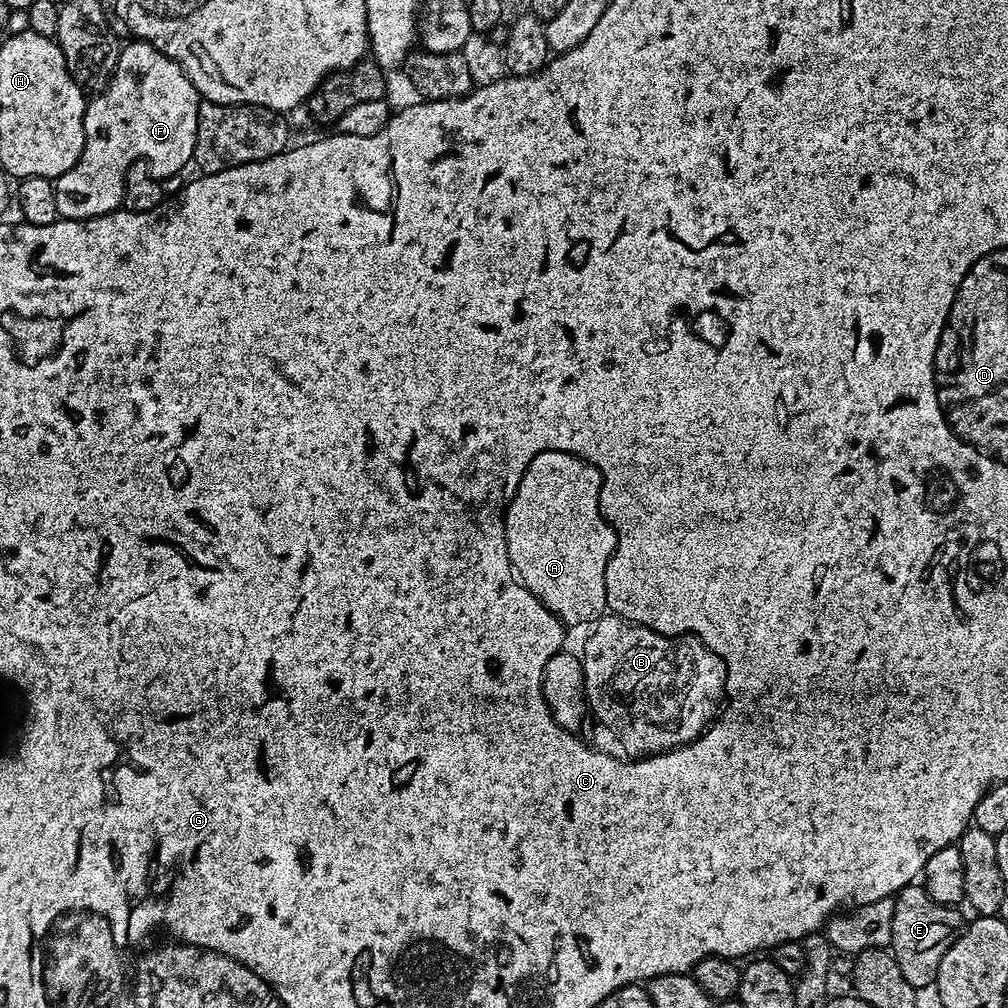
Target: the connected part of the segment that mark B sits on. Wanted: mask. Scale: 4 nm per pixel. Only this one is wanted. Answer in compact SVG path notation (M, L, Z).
M605 614L591 625L588 641L582 651L584 676L616 676L620 692L656 692L656 724L668 724L668 716L680 724L684 720L684 744L690 744L717 719L726 700L728 668L724 659L691 634L664 636L653 628L643 628L615 614Z

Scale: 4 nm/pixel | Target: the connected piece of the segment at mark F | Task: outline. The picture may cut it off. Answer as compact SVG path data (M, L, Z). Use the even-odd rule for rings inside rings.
M133 39L133 44L125 43L120 50L120 57L116 63L114 74L110 78L110 82L106 86L104 92L95 93L87 101L84 110L84 149L78 158L78 162L70 170L66 170L66 174L55 177L56 185L56 201L58 202L58 217L66 220L89 220L90 218L98 218L105 216L111 212L117 211L124 202L124 179L126 178L126 170L136 160L142 160L148 165L153 176L161 182L168 182L171 176L176 176L183 170L187 164L193 163L192 155L196 149L196 139L198 138L198 110L202 103L202 97L196 91L196 87L192 85L192 79L184 72L184 67L176 60L170 59L166 54L162 54L154 45L148 44L145 40Z

